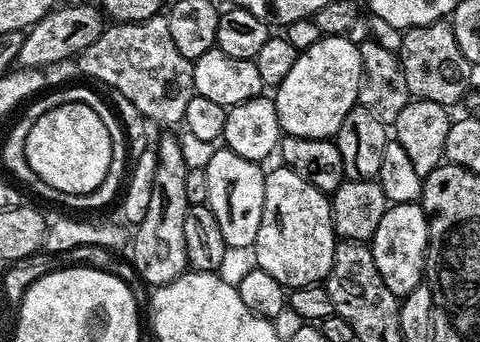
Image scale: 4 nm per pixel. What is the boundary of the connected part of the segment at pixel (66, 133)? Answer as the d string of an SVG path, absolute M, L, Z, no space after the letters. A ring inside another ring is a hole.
M68 104L36 118L24 142L24 155L35 172L35 181L43 180L52 191L77 198L93 193L104 181L112 161L112 141L99 114L90 106Z

